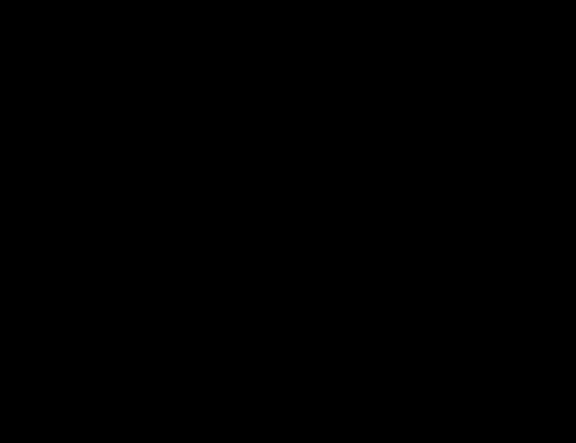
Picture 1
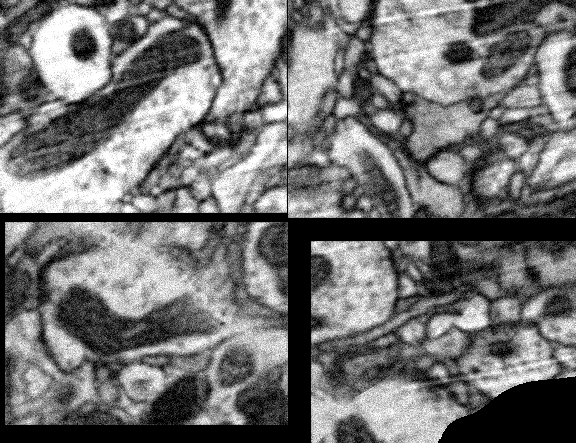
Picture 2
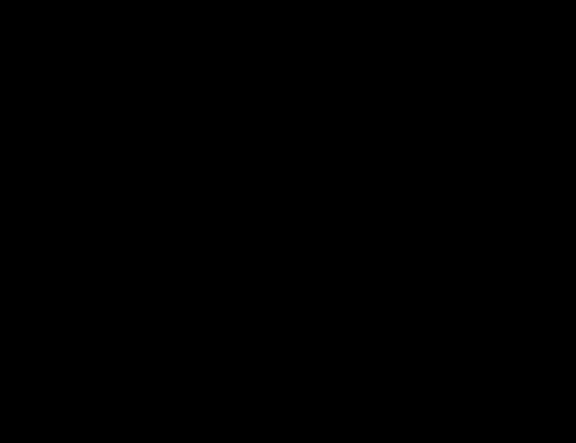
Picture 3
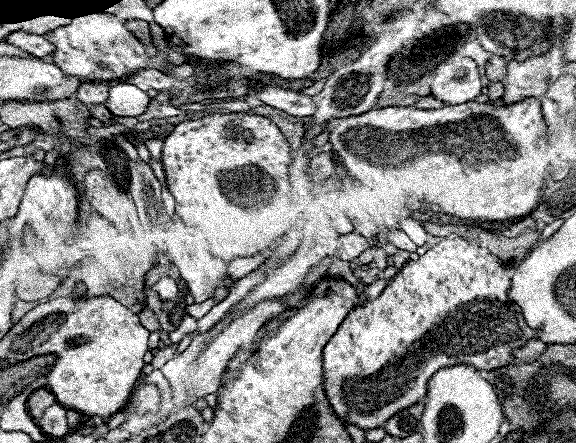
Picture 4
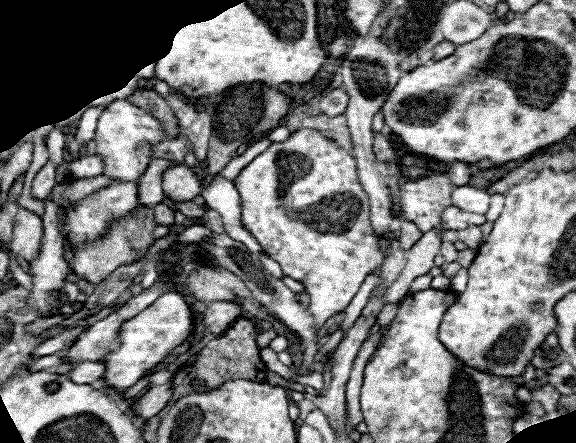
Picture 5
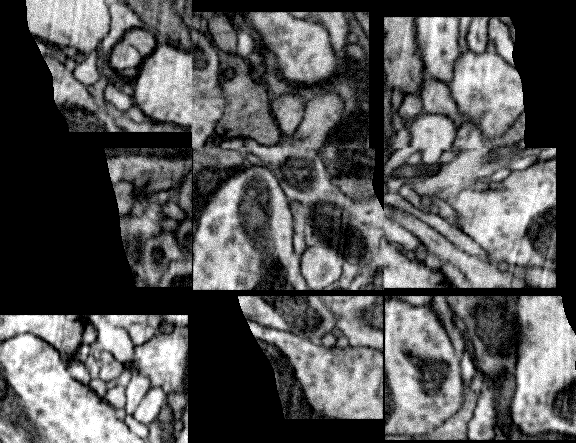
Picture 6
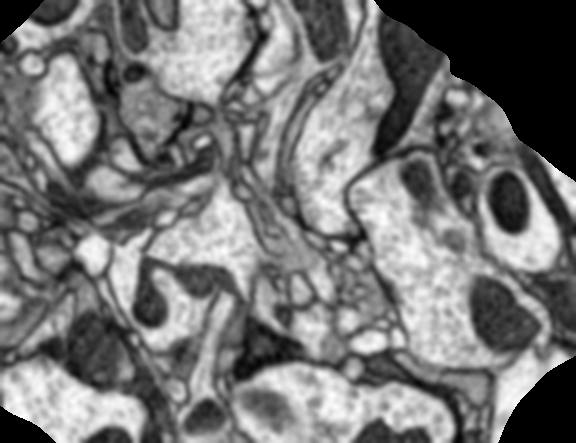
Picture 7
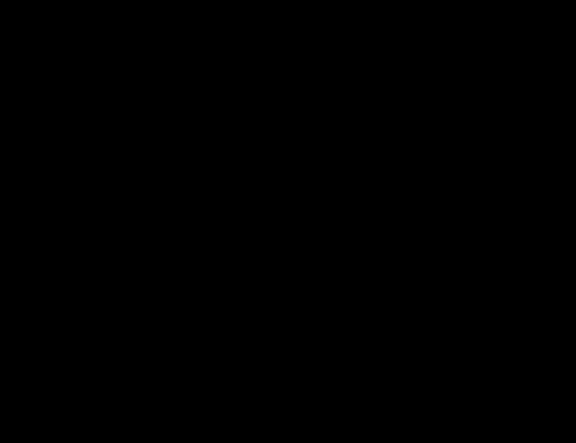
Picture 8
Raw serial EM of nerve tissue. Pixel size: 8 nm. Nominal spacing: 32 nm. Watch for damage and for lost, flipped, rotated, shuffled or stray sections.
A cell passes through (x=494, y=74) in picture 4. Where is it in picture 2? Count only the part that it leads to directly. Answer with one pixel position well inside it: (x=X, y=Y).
(x=108, y=392)

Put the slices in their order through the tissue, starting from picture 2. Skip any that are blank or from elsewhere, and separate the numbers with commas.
2, 4, 6, 5, 7

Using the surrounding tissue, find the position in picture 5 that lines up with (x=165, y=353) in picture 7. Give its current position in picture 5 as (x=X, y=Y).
(x=318, y=131)

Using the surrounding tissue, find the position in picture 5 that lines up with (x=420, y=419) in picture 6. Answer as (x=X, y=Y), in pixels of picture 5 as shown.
(x=338, y=164)

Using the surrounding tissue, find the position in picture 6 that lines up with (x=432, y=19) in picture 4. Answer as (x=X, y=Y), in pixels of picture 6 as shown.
(x=374, y=235)

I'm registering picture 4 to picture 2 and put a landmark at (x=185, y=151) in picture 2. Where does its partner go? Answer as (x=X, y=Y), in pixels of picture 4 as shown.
(x=370, y=279)

